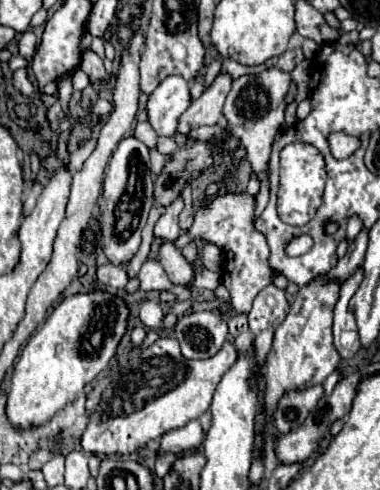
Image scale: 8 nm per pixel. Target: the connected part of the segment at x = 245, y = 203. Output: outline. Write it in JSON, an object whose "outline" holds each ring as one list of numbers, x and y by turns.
{"outline":[[247,193,217,195,211,203,203,205,195,213,195,221,193,221,191,229,187,231,187,235,183,237,187,241,193,237,203,237,223,249,223,253,225,253,223,285,229,289,231,303,237,313,249,313,259,291,263,291,267,285,273,283,273,273,267,265,267,257,269,257,267,241,251,223,253,209,255,209,255,199]]}

